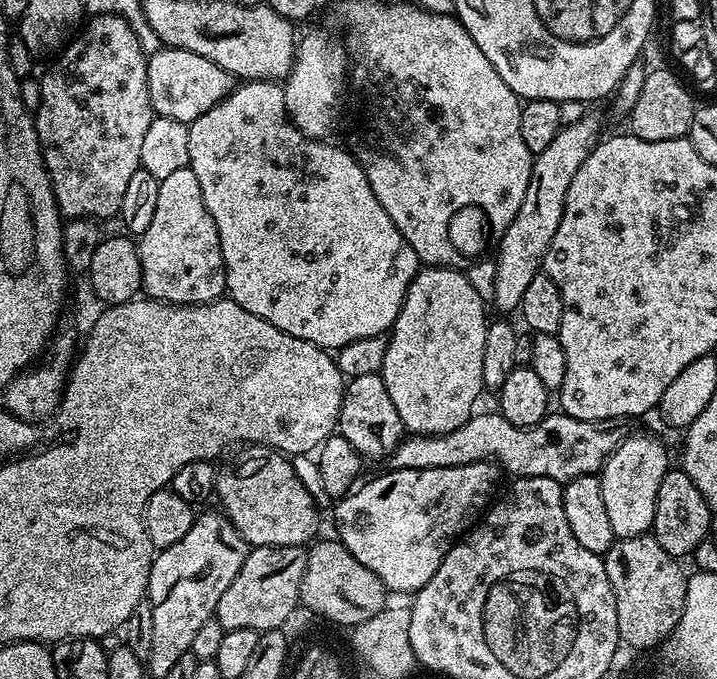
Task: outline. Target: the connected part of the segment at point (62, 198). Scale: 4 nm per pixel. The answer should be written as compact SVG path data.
M113 15L92 16L83 25L79 35L56 58L57 60L49 66L48 73L45 76L41 75L39 77L40 89L42 90L42 102L40 103L39 110L34 113L34 119L36 122L38 142L40 143L40 153L44 155L44 165L48 167L48 177L50 178L52 189L56 195L56 203L59 207L61 217L74 220L91 218L97 222L105 222L104 220L110 219L111 216L113 219L119 213L120 207L122 206L122 198L126 195L126 185L130 183L130 177L141 168L142 141L154 115L152 107L150 106L150 90L146 86L146 66L148 65L146 48L145 45L138 42L136 31L129 26L128 21L124 17Z

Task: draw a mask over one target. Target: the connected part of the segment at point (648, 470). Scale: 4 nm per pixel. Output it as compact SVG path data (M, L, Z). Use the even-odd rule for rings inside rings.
M625 435L624 441L608 455L598 475L606 515L610 517L610 530L614 530L616 539L634 538L652 532L658 486L662 486L662 478L669 471L668 452L663 442L652 436Z

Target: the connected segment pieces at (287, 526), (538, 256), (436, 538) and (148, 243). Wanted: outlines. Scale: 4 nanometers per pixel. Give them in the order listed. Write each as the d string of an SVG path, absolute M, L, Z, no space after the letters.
M265 447L259 451L246 457L237 468L228 468L225 472L223 469L217 475L215 495L218 500L220 496L219 507L249 546L289 548L295 544L307 545L317 535L316 527L320 524L315 498L300 481L292 465L295 463L287 455Z
M585 114L578 122L563 125L554 142L550 142L546 150L535 153L530 170L530 186L526 186L526 198L522 198L522 206L518 206L518 214L514 214L514 222L510 222L506 234L500 239L494 256L496 273L491 303L497 304L502 311L515 313L522 302L522 294L526 294L526 285L535 276L541 275L546 250L550 250L558 222L562 222L566 190L570 182L574 182L578 166L586 162L601 136L599 118Z
M486 460L466 466L430 470L397 468L387 471L374 477L369 484L361 483L347 496L335 501L335 535L346 546L346 550L350 550L350 554L354 554L354 558L366 566L366 570L370 570L383 582L389 593L415 594L422 586L426 586L426 582L430 582L430 578L434 578L434 570L442 566L442 558L446 558L452 545L477 523L482 510L493 503L497 495L496 483L502 477L502 472L495 463Z
M190 167L160 180L158 203L150 226L138 237L142 292L164 304L208 304L225 295L224 259L218 226L206 210L202 186Z

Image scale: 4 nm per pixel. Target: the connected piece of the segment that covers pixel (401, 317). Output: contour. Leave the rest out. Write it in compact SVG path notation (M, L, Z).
M421 267L410 282L402 310L392 323L382 375L386 391L402 418L405 429L417 436L437 436L458 430L474 415L476 399L485 391L482 378L482 350L486 350L486 330L490 316L484 313L486 302L470 286L459 268Z

